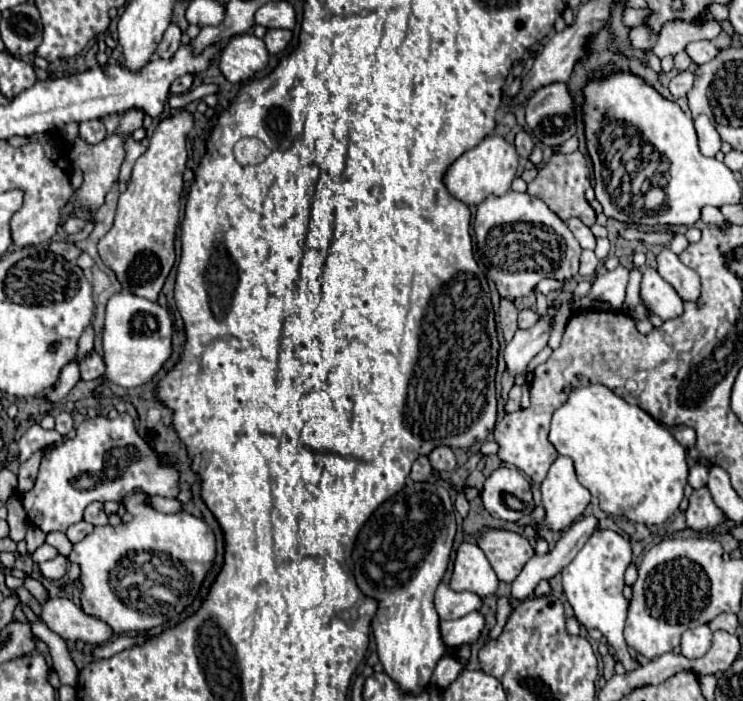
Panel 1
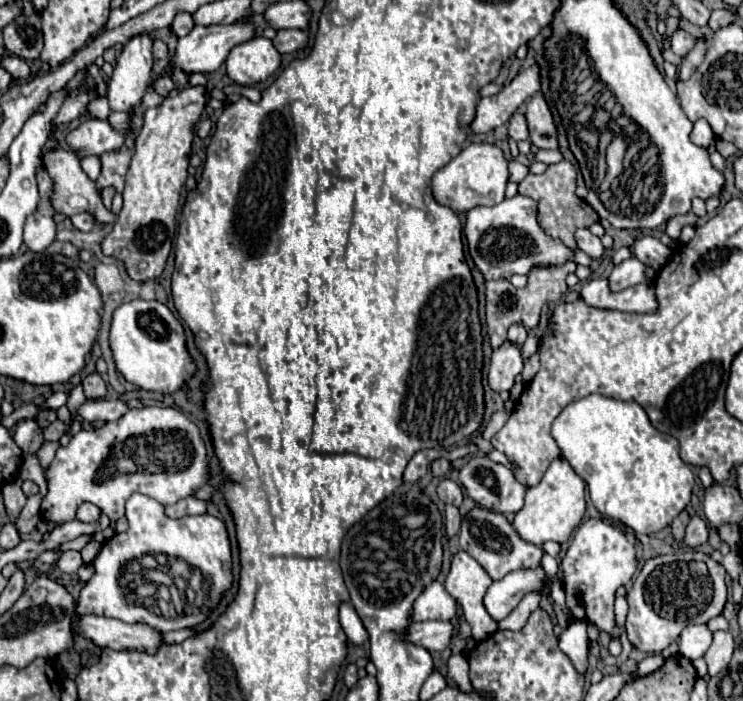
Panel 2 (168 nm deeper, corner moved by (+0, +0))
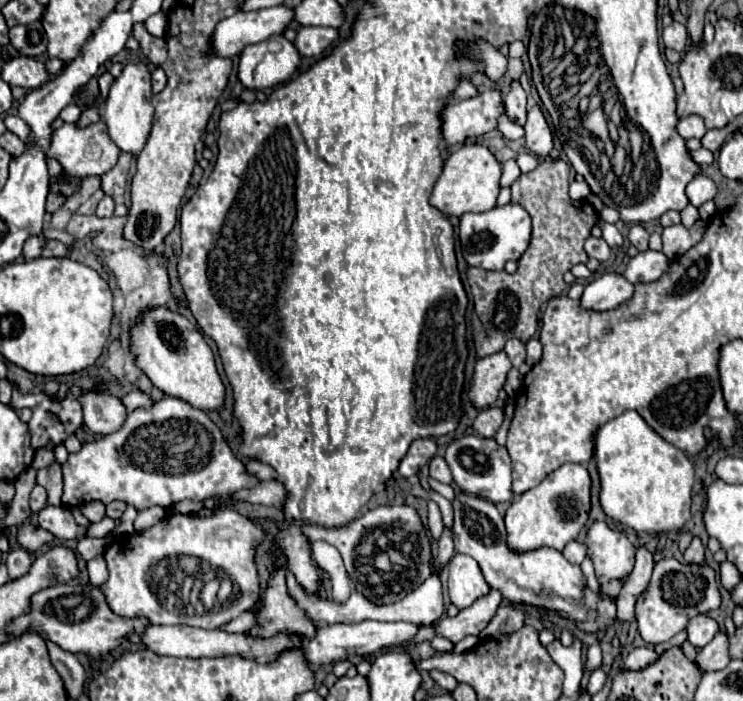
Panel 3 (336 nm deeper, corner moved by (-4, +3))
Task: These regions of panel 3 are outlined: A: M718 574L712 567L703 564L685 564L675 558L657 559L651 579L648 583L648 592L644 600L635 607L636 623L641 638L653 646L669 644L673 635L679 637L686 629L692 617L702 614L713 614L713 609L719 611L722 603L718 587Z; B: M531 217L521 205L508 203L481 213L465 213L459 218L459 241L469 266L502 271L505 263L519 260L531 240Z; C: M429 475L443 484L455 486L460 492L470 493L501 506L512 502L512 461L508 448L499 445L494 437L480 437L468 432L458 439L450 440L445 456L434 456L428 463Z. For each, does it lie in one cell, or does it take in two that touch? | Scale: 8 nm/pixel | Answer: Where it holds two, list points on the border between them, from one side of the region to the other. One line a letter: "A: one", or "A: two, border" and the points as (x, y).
A: one
B: one
C: two, border (444, 457), (443, 460), (450, 471), (451, 480), (454, 485)

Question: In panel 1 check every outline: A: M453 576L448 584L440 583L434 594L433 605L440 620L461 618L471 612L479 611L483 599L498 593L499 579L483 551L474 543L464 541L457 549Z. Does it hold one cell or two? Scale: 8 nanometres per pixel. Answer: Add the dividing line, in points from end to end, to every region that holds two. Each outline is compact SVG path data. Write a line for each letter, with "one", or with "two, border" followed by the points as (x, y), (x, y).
A: two, border (447, 585), (456, 590), (473, 591), (482, 599)

